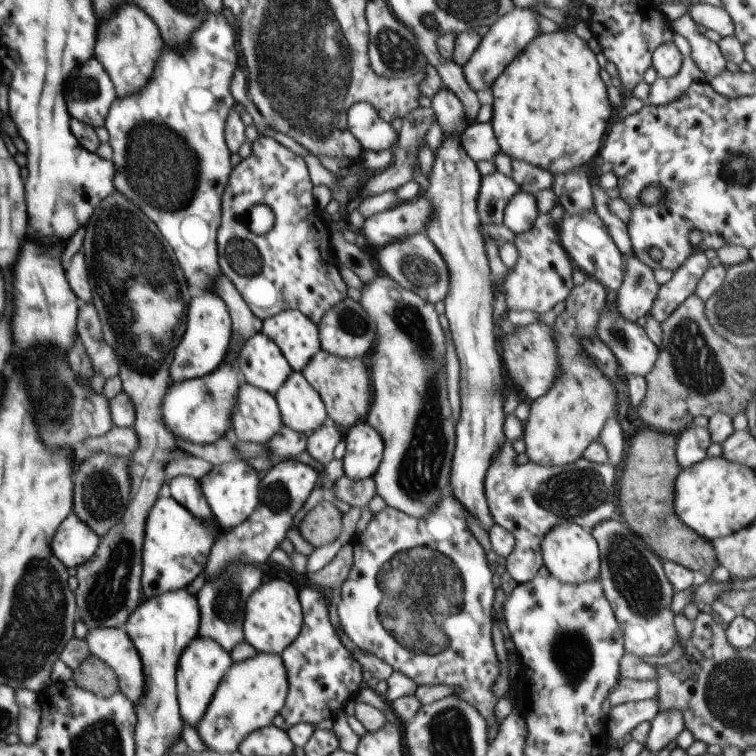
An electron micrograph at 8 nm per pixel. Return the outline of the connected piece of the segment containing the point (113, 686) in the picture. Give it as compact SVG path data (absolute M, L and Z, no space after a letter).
M94 655L82 660L82 665L73 671L76 685L97 696L112 696L120 691L114 670Z

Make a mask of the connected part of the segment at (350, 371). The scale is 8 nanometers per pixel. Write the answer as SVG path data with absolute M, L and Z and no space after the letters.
M320 350L304 366L301 374L318 392L326 408L326 414L342 431L350 429L356 422L363 421L369 412L371 397L371 376L366 359L340 358Z

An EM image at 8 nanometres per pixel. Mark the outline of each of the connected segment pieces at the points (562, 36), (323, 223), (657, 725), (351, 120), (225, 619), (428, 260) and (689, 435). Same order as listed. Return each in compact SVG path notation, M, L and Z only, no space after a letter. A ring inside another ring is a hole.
M571 25L550 34L540 32L494 80L491 90L494 96L491 120L493 134L501 153L510 159L528 162L554 175L582 167L599 154L613 106L600 78L596 55L587 42L575 34Z
M260 135L259 138L256 138L256 140L252 142L252 154L250 154L246 160L241 160L238 164L233 166L228 184L226 184L226 188L224 188L224 194L222 194L222 198L220 198L220 200L222 200L222 218L220 218L220 226L218 226L218 230L216 230L216 244L218 244L218 248L220 248L220 250L218 250L218 264L220 270L227 278L230 278L230 281L236 286L238 293L242 296L245 304L250 308L250 311L262 321L284 310L298 310L307 318L310 318L314 324L318 325L320 320L322 320L322 316L324 316L332 306L339 304L348 297L349 288L346 286L346 282L342 280L342 276L339 272L340 266L337 263L331 243L333 233L330 228L330 220L320 211L314 198L312 188L313 185L310 181L304 158L298 156L298 154L294 154L292 150L288 150L286 146L282 146L280 142L276 142L274 138L267 135ZM264 204L270 206L272 212L274 212L274 228L272 228L268 234L254 234L245 224L244 217L248 214L252 206Z
M659 712L651 721L650 732L645 748L651 753L658 754L666 746L672 743L683 731L684 720L682 712Z
M355 103L350 106L347 115L348 129L360 145L371 152L389 150L398 142L396 129L385 122L369 103Z
M256 564L252 566L230 566L218 582L212 586L206 586L200 592L198 604L200 604L200 632L199 636L216 640L226 652L230 653L236 644L245 640L243 623L246 611L246 602L250 594L262 585L264 571Z
M418 232L410 238L404 238L404 240L384 246L380 252L374 255L374 260L381 272L390 276L392 280L396 280L405 290L410 290L420 296L422 300L435 305L446 299L450 288L450 272L448 272L446 260L436 250L436 246L432 244L432 240L425 232Z
M695 425L676 436L676 460L681 469L690 468L707 458L706 450L713 444L707 428Z

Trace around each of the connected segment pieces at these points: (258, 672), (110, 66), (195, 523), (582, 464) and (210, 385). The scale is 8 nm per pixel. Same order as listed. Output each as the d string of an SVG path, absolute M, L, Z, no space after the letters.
M256 652L256 656L232 662L220 682L206 712L202 714L196 732L206 746L206 751L232 754L238 751L246 734L272 725L272 720L284 708L288 695L288 674L278 654Z
M124 4L122 10L118 8L116 14L110 20L102 22L98 30L96 58L110 76L119 98L124 98L126 94L136 94L148 84L156 68L156 62L162 58L162 50L164 50L164 40L158 32L158 26L154 26L154 22L140 8L130 4Z
M170 497L158 498L150 508L144 536L141 594L148 599L170 590L186 588L204 570L218 532L213 524L192 516L184 506Z
M510 442L504 444L498 451L498 458L491 463L484 478L484 496L490 516L495 524L502 526L514 536L514 550L506 558L506 571L518 583L531 582L538 575L543 566L541 543L544 536L554 526L562 522L574 522L583 530L591 532L600 522L616 517L619 513L617 507L617 480L616 468L612 464L594 464L581 457L578 461L566 464L566 466L540 466L529 462L528 464L516 464L517 453Z
M238 359L223 361L222 365L211 374L174 382L168 386L162 400L162 418L168 424L168 430L176 437L184 438L194 444L212 444L232 433L232 412L236 406L236 396L240 382Z

